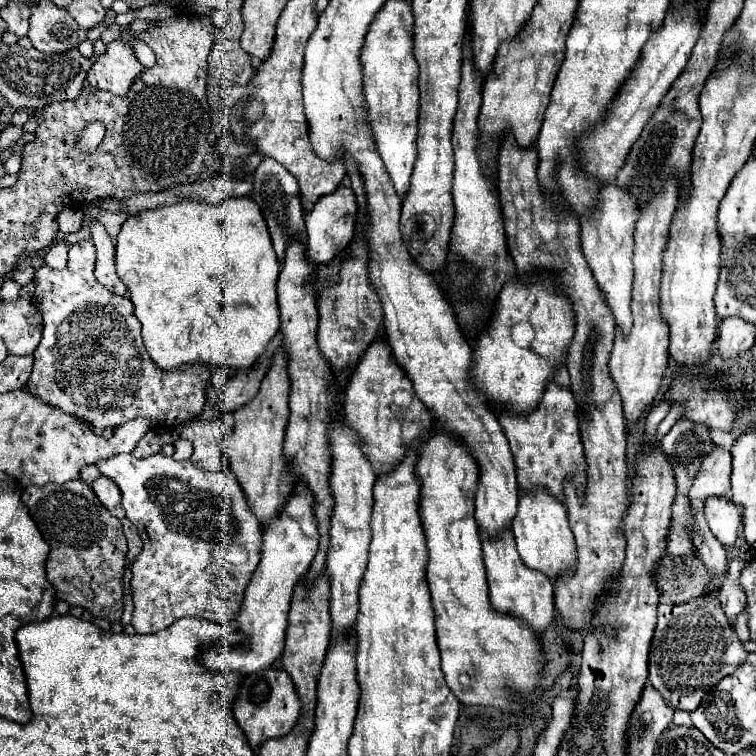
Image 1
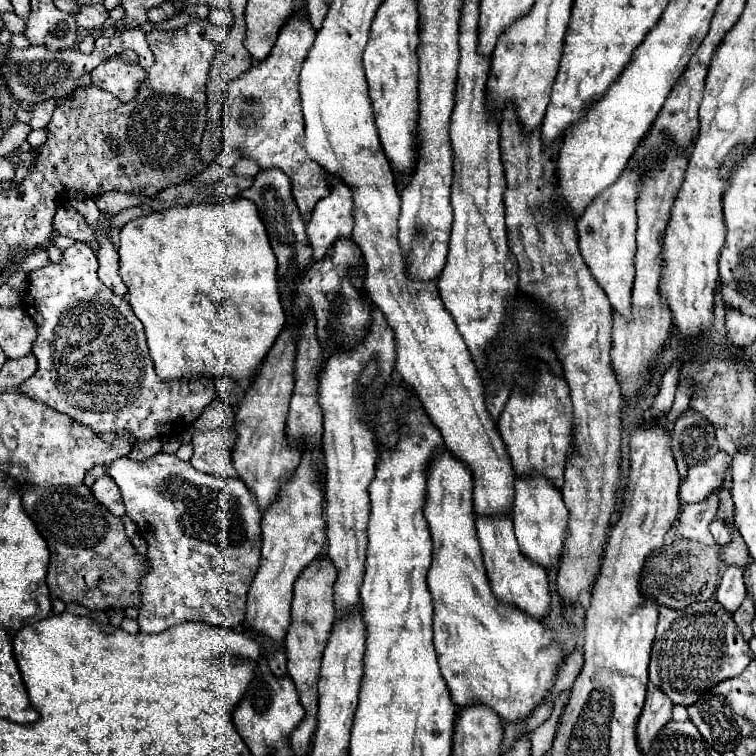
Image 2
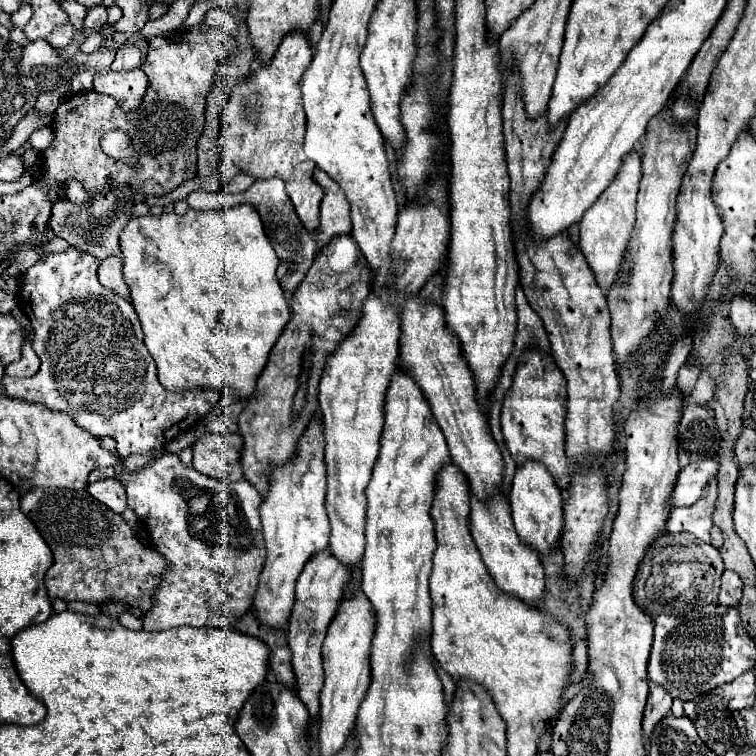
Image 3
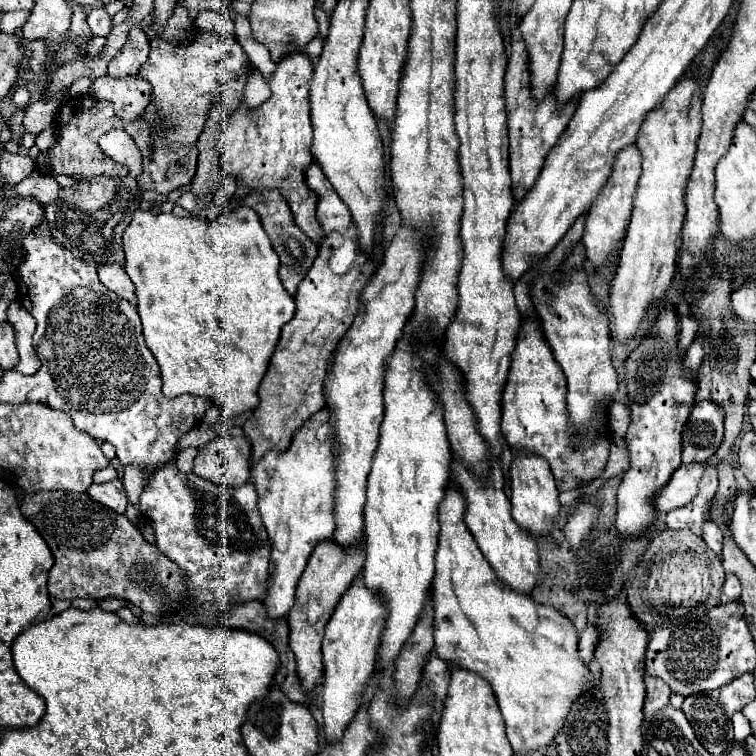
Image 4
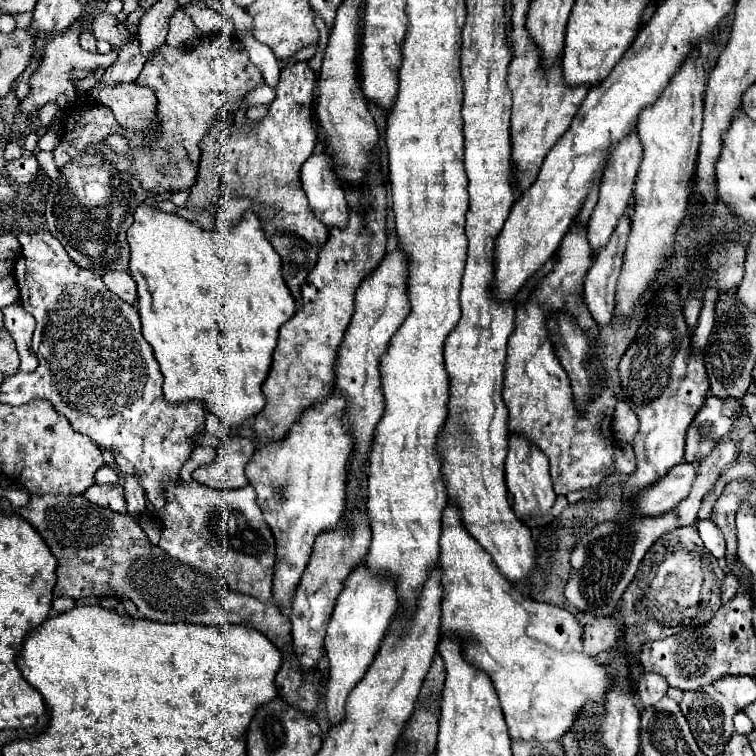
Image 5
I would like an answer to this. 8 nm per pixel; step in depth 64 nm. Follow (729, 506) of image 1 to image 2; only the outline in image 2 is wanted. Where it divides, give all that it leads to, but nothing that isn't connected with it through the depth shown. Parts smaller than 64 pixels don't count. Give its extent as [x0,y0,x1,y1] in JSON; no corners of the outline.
[710,520,730,546]

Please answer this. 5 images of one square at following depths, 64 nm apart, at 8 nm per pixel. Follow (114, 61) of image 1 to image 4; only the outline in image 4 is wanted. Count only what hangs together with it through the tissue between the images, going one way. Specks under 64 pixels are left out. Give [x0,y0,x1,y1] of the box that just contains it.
[92,76,152,122]

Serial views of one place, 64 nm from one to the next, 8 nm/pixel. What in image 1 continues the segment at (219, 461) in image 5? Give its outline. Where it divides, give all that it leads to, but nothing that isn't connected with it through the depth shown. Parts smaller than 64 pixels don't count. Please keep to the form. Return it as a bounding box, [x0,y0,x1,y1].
[178,420,230,472]

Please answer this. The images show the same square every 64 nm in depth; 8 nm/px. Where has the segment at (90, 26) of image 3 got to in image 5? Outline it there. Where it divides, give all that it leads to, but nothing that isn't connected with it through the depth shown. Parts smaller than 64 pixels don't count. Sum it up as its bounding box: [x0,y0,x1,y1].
[92,12,132,49]

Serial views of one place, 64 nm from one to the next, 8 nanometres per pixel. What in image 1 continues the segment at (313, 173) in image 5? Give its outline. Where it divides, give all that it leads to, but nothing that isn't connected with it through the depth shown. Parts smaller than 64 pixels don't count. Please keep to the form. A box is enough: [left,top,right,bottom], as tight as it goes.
[304,186,358,264]

